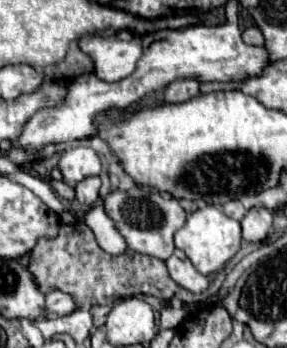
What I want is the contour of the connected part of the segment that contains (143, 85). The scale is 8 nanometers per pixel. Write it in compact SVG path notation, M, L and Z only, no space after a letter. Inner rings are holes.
M227 21L223 25L189 25L185 29L165 29L157 31L157 39L145 45L145 55L139 61L137 69L115 83L99 81L95 75L79 75L69 83L67 99L49 109L41 109L21 131L17 145L37 151L41 157L51 157L57 151L71 147L75 143L85 141L97 131L95 115L103 113L111 107L127 109L129 105L141 101L151 91L167 87L175 79L197 77L199 81L245 81L247 77L259 77L263 69L271 65L269 51L265 45L255 47L247 45L241 39L241 29L235 21Z

